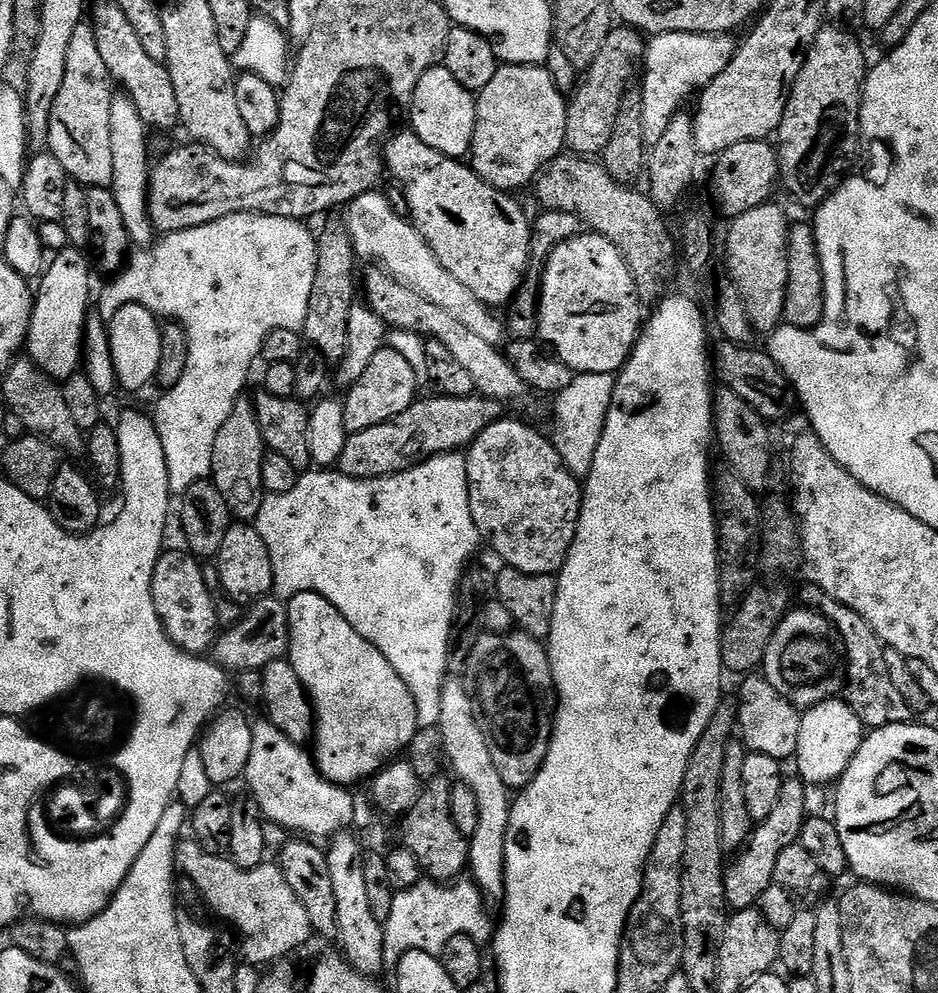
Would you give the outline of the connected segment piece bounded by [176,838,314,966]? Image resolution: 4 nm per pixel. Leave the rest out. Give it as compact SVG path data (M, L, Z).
M188 838L176 849L176 867L181 873L188 875L189 882L204 895L205 902L226 923L233 924L240 931L240 936L244 939L244 956L250 963L275 965L288 958L291 952L298 951L308 939L313 939L310 914L306 914L306 906L298 902L298 894L290 890L290 882L286 882L275 863L265 862L259 868L239 868L228 856L206 854L206 850L202 850L195 839Z

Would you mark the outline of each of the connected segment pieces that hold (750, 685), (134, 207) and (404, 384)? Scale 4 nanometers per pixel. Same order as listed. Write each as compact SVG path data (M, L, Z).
M752 674L738 695L738 736L749 753L766 754L781 762L791 761L798 750L801 709L795 708L763 675Z
M123 94L113 95L110 106L110 147L114 157L114 182L112 183L112 193L114 202L118 202L118 210L122 210L122 219L126 221L128 236L132 239L133 245L148 246L153 243L154 229L152 219L148 213L148 182L150 179L150 160L148 164L148 135L149 129L142 122L134 102Z
M391 346L378 350L362 378L358 378L358 382L354 382L354 386L347 389L345 396L348 397L343 397L346 430L350 434L370 430L370 426L378 426L382 422L390 422L390 418L398 418L402 410L416 403L416 387L418 381L414 374L414 366L410 366L406 358L399 356Z

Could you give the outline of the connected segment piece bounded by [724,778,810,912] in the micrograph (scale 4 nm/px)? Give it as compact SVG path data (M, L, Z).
M799 778L785 779L782 790L778 794L778 806L770 814L770 818L759 821L752 829L752 836L743 848L739 849L736 861L729 863L724 870L724 885L726 886L726 905L732 912L741 912L747 908L759 905L762 894L776 879L778 858L782 852L800 843L800 835L804 823L808 820L808 792L803 780Z

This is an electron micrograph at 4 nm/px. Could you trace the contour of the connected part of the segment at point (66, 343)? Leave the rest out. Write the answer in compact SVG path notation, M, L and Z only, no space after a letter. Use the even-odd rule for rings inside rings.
M68 246L57 251L39 277L32 305L32 325L28 331L27 347L30 359L57 382L68 380L81 371L84 359L84 325L90 315L88 303L93 303L93 265L81 249Z

